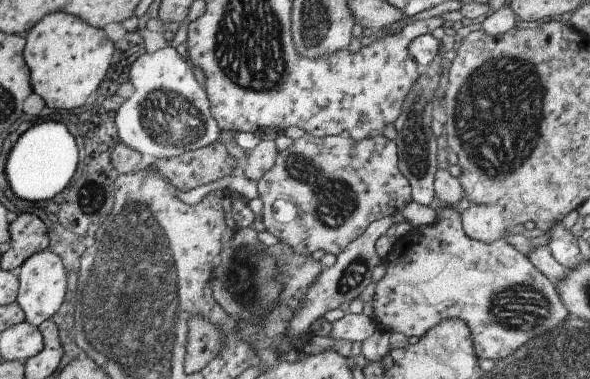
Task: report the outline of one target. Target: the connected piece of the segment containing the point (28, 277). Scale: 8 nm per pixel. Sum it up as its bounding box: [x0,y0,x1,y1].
[16,249,67,327]

